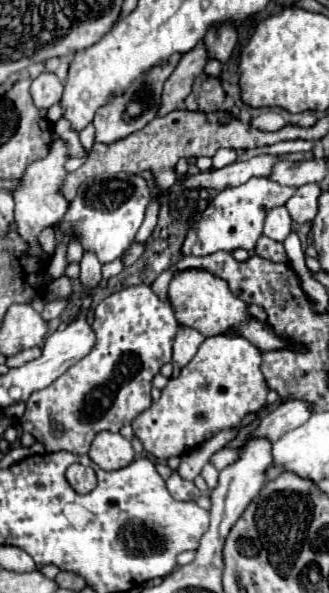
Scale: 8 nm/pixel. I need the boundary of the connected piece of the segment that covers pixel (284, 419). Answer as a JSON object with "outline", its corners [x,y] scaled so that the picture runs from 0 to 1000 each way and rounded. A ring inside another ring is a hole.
{"outline":[[[875,675],[875,678],[851,681],[827,698],[815,698],[790,712],[772,735],[809,735],[833,745],[851,735],[863,735],[869,728],[924,715],[942,702],[948,702],[942,678],[930,678],[930,675]]]}

